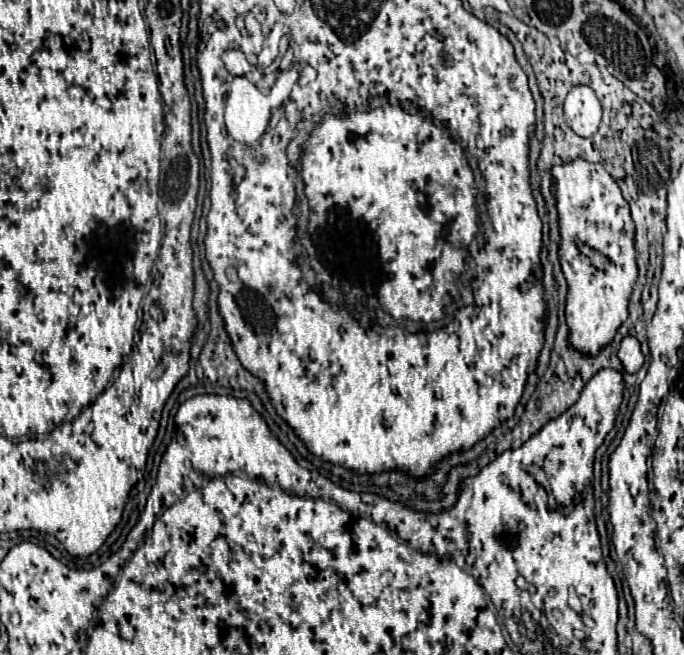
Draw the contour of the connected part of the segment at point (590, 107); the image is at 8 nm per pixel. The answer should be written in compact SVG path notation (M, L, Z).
M577 84L569 90L565 102L565 122L579 136L593 136L601 122L601 102L589 86Z

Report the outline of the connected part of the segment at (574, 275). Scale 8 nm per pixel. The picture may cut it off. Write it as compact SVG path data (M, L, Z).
M577 158L569 164L555 166L551 174L555 178L553 194L563 240L559 256L569 284L565 306L571 330L569 342L579 352L595 356L627 320L627 302L637 280L635 224L617 182L601 164Z

